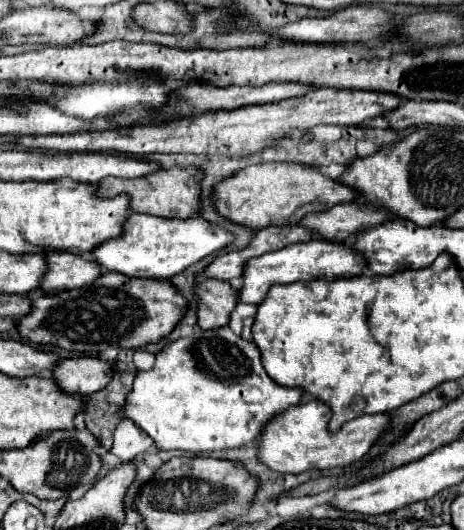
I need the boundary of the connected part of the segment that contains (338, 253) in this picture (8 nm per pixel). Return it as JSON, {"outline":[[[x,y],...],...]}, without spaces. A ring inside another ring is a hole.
{"outline":[[[309,240],[285,246],[281,250],[251,258],[243,270],[243,286],[237,292],[241,304],[259,304],[273,284],[291,284],[299,280],[339,280],[359,276],[365,270],[365,258],[355,254],[347,244],[333,244],[325,240]]]}

